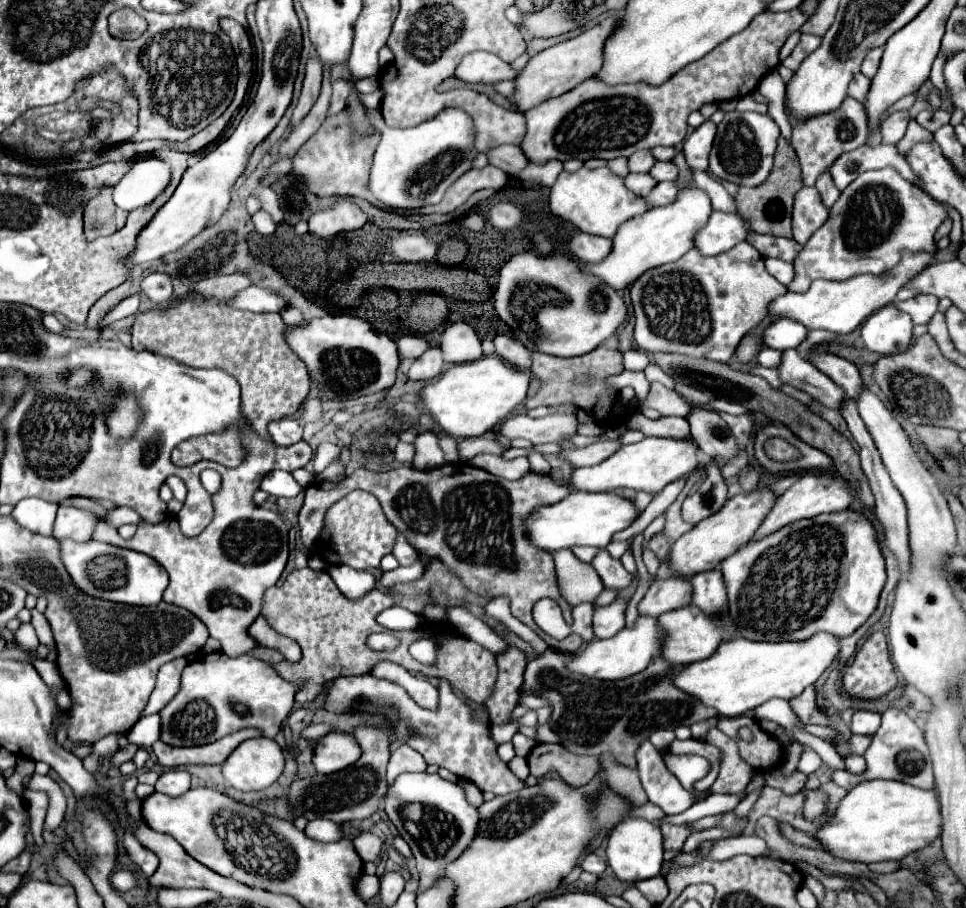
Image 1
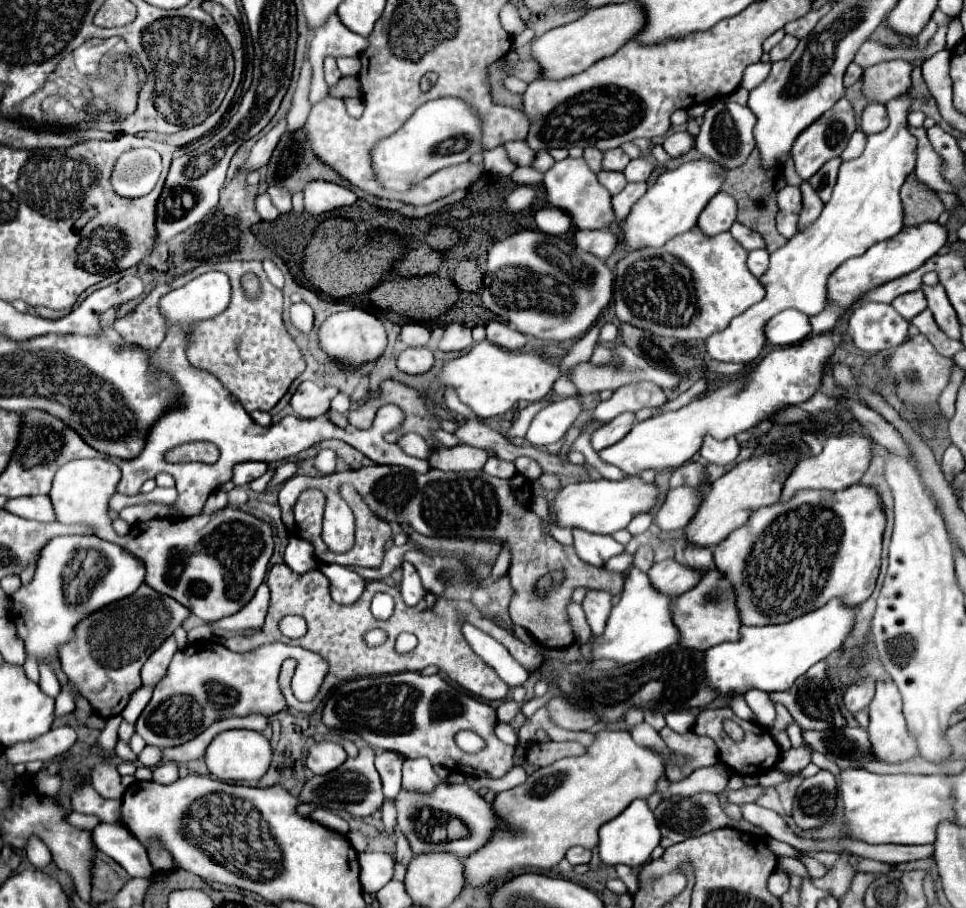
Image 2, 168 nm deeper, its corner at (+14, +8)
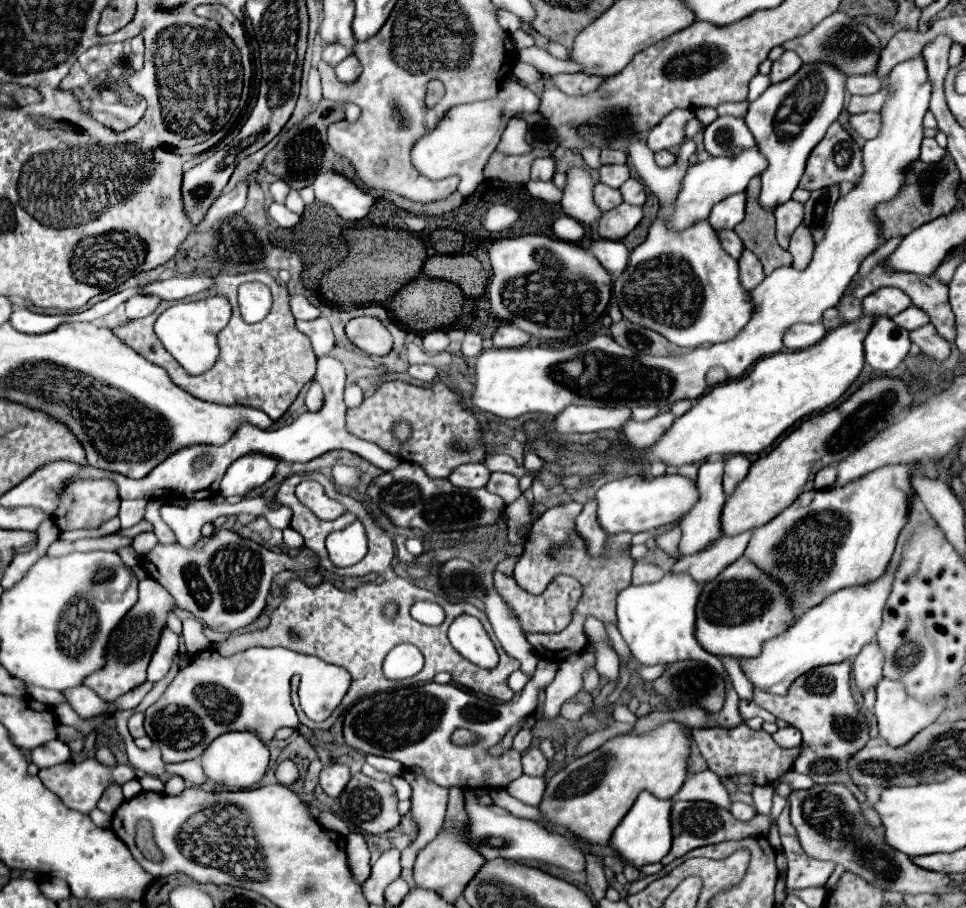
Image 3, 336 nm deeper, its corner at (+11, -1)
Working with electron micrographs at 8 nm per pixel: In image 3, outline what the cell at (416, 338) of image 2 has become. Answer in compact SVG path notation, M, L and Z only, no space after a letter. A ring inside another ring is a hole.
M429 332L423 336L423 350L425 352L431 352L431 354L437 354L437 352L443 352L445 348L449 346L449 338L445 336L445 332Z

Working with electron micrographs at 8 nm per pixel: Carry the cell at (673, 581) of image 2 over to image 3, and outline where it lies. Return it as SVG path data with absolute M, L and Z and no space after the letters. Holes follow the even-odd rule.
M749 532L731 538L721 536L717 544L713 544L713 548L707 548L705 552L697 552L697 556L685 556L685 560L677 560L671 572L673 574L685 572L697 584L711 582L721 574L721 570L725 570L729 564L741 558L741 552L745 550L747 542L749 542Z

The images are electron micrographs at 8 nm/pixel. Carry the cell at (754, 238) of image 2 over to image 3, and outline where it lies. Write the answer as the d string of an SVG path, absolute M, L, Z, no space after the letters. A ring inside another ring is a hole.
M729 230L729 232L717 232L717 234L721 236L723 248L725 248L735 260L739 260L741 254L743 254L743 242L741 242L741 238L739 238L733 230Z

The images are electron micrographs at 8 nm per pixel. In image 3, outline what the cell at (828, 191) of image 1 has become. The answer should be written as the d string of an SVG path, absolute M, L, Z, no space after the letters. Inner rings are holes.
M801 224L793 236L791 236L791 244L789 244L789 252L793 256L793 264L795 268L803 270L809 260L811 260L811 254L813 254L813 248L815 248L815 242L813 242L813 234L811 234L811 228Z

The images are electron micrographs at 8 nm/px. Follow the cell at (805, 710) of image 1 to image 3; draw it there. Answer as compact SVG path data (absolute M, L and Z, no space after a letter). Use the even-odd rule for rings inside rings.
M847 660L841 664L813 668L809 674L799 676L789 688L787 696L773 696L755 690L755 704L801 730L803 742L793 770L811 776L817 784L851 782L849 774L845 772L845 760L853 752L861 750L869 740L865 716L859 712L859 706L849 688L849 674L851 662Z

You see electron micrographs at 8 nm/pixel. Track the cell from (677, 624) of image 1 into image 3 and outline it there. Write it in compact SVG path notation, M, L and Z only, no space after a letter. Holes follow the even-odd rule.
M735 560L727 566L713 582L703 586L703 592L697 602L697 624L695 638L703 650L715 656L733 656L733 658L749 658L761 652L761 644L773 636L779 636L789 626L789 600L777 592L777 584L769 584L769 576L757 572L749 560Z

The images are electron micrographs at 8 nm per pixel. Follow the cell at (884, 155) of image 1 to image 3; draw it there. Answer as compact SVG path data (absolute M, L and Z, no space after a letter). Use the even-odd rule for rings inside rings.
M833 184L829 188L813 190L811 198L805 202L805 220L803 222L811 228L815 242L821 240L837 198L839 198L839 186Z

